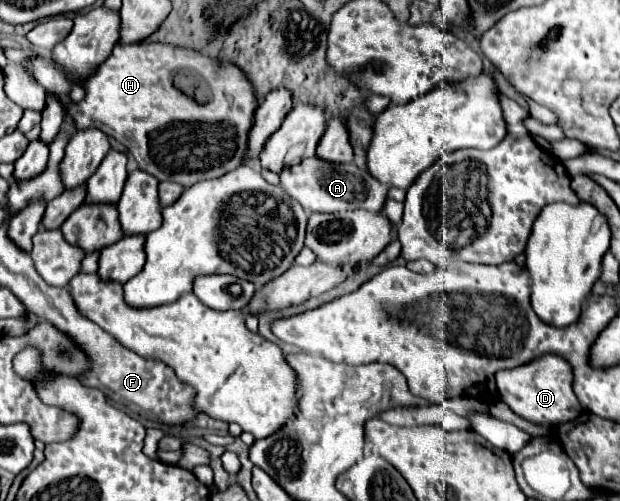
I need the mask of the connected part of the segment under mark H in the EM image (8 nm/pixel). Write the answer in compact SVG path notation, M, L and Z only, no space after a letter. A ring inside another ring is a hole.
M134 43L134 45L116 45L114 51L112 51L112 55L110 55L110 57L108 57L100 67L98 67L98 71L96 71L96 73L94 73L94 75L84 83L86 97L84 97L80 103L76 103L74 107L70 105L70 99L68 99L68 95L66 95L68 89L70 89L70 83L66 81L64 73L58 71L56 65L46 63L44 57L40 55L38 59L34 57L34 59L30 61L30 71L32 71L34 79L36 79L36 81L46 89L46 91L50 91L52 95L56 95L56 97L64 103L66 113L70 113L70 115L74 117L78 129L98 127L98 129L102 129L106 135L112 135L116 141L120 141L122 145L128 147L128 151L134 155L134 159L136 159L136 163L138 163L138 167L140 167L142 171L148 171L150 175L158 177L160 181L176 181L176 183L182 183L184 187L190 187L190 185L194 185L194 183L198 183L198 181L204 181L204 179L222 177L222 175L226 175L228 171L234 171L236 167L240 167L240 165L246 161L248 131L250 131L250 127L252 127L252 123L254 123L254 111L256 111L256 107L258 107L258 99L256 99L256 95L254 95L254 83L250 83L250 81L246 79L246 73L244 73L238 65L234 65L234 63L230 63L230 61L212 61L210 57L202 55L202 53L196 51L196 49L190 49L190 47L178 47L178 45L170 45L170 43ZM178 67L200 67L200 73L202 73L204 81L208 83L208 101L206 101L206 103L198 103L194 97L184 95L182 91L178 91L178 89L172 85L172 83L174 83L174 75L178 73Z

